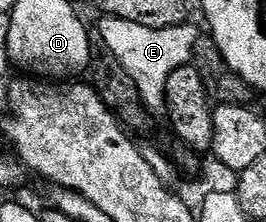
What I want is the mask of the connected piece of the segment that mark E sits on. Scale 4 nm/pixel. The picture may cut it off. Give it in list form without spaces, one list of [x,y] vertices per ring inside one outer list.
[[[105,16],[101,20],[99,37],[117,56],[118,62],[133,80],[144,107],[153,112],[157,109],[160,111],[166,105],[168,78],[178,67],[191,62],[193,46],[199,39],[200,29],[191,26],[189,22],[177,28],[149,29],[117,17]]]

